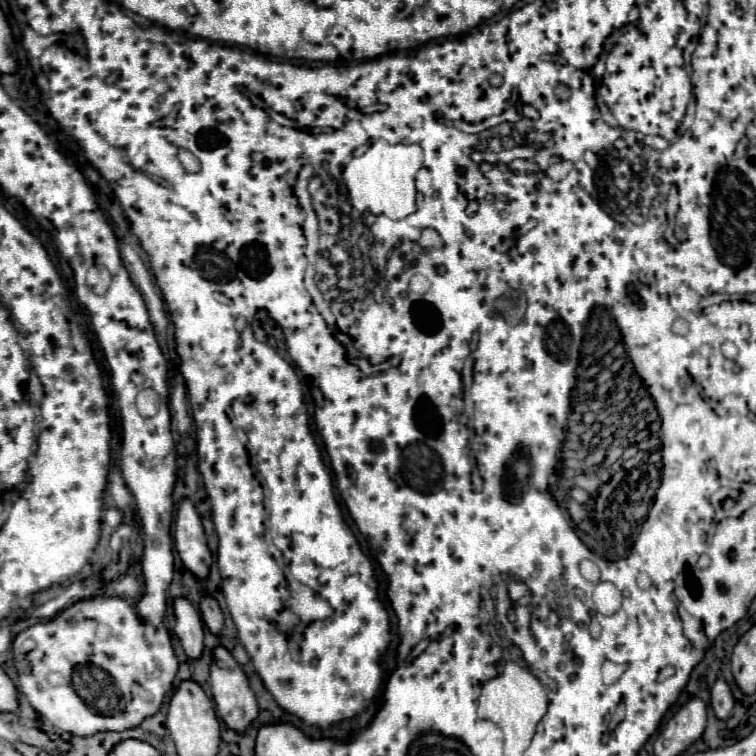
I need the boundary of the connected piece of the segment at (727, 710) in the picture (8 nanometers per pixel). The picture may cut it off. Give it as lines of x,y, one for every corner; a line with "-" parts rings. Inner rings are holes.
717,679
713,689
711,689
711,707
717,715
717,719
723,719
723,721
729,719
733,705
735,705
735,701
733,701
733,695
729,691
729,685
723,679

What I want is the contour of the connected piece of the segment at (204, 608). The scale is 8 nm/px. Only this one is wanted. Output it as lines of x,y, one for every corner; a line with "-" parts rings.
203,597
201,599
201,615
203,615
203,621
207,625
207,629
213,633
213,635
221,635
221,629
223,629
223,613
217,605
217,601
213,597

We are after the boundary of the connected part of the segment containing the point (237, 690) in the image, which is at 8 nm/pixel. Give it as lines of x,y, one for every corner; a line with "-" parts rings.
225,647
213,649
213,663
211,663
211,691
213,691
213,701
217,707
219,717
225,721
229,729
235,733
245,733
249,725
257,719
259,715
259,705
257,697
249,687
247,675
243,673
241,665
231,657
231,653

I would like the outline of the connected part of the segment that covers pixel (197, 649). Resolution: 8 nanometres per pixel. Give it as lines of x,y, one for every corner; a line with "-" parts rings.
177,599
175,601
175,633
179,637
179,643
183,645
189,659
199,659
205,645
203,645
203,621
199,611
187,601

